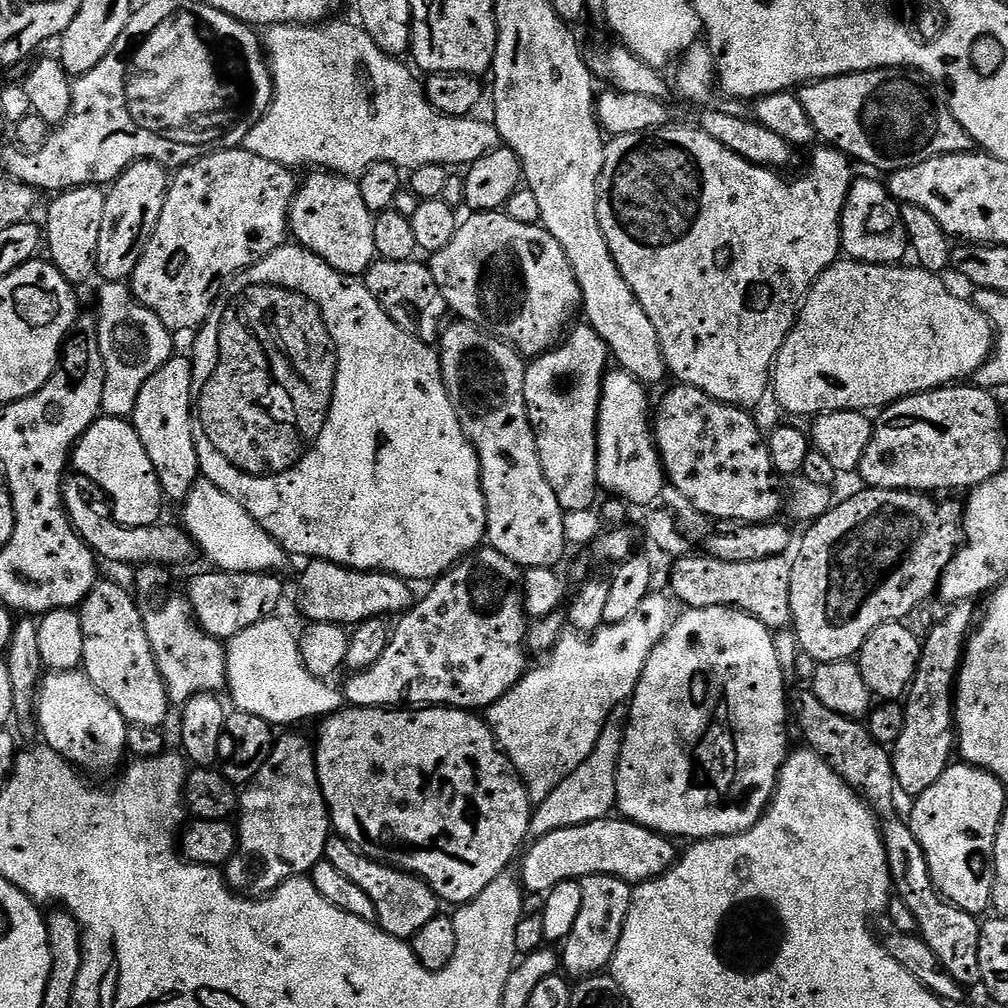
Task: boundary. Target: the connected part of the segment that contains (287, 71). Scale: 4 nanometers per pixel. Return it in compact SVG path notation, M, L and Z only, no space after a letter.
M324 22L321 24L274 24L263 33L262 45L266 53L266 59L272 70L272 105L268 107L268 113L255 124L246 134L243 147L248 149L250 154L258 154L258 158L266 158L266 162L278 162L283 168L300 170L303 164L312 164L313 169L336 172L339 176L350 176L359 178L374 162L390 162L401 170L414 170L418 166L430 166L431 164L452 164L472 165L475 160L481 160L488 152L501 147L500 132L495 123L484 120L476 120L472 116L447 116L428 101L428 95L424 93L423 83L418 79L417 73L411 67L407 68L403 59L386 54L378 50L374 38L366 34L359 23L332 24Z

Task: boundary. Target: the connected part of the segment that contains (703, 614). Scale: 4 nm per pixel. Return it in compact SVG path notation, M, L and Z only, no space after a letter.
M710 606L709 608L689 608L671 621L663 638L654 646L646 666L642 670L628 709L628 722L624 730L624 745L620 751L620 761L616 771L616 808L626 820L633 820L651 832L659 832L669 838L689 836L689 841L711 840L718 836L737 836L754 827L776 790L780 775L780 765L784 763L789 751L788 728L790 732L790 700L784 696L786 674L778 662L778 650L774 650L773 633L758 618L737 608Z

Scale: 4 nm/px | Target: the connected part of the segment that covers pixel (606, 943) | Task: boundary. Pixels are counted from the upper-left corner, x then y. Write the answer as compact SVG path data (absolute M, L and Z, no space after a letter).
M583 876L579 883L582 892L581 910L569 936L562 941L563 971L575 978L603 973L611 965L626 926L626 918L632 909L634 891L633 885L613 876Z

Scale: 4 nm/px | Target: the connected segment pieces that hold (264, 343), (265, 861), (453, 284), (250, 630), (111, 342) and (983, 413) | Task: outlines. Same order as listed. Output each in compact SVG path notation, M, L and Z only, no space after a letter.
M295 242L285 243L284 247L277 250L273 255L262 258L259 264L260 270L256 270L256 276L272 276L272 280L268 280L268 282L248 282L246 286L238 286L238 288L234 286L234 290L230 290L230 294L223 294L226 303L224 308L220 308L220 320L216 324L216 338L220 340L220 348L216 348L216 362L214 362L212 368L192 372L192 406L194 409L192 433L194 434L194 446L198 454L203 479L209 480L214 486L218 486L218 490L230 494L230 498L234 498L234 502L238 502L243 506L250 514L250 518L254 518L254 522L258 522L258 526L262 526L262 530L266 530L271 534L284 547L285 552L293 557L308 556L304 558L309 561L329 560L338 566L353 568L359 572L388 572L392 576L398 576L401 580L409 582L417 582L416 580L431 582L435 580L436 577L441 576L449 568L453 568L459 560L463 560L468 553L481 547L485 543L488 531L488 511L484 501L484 491L480 488L480 459L475 446L464 437L462 426L454 414L454 406L450 402L442 378L437 349L431 344L425 344L423 340L414 338L406 330L402 330L396 325L386 314L386 310L382 310L382 306L374 298L374 294L370 294L370 290L364 285L363 279L355 276L343 276L322 258L318 258L313 252L307 252Z
M284 736L275 741L272 746L270 758L266 758L266 762L262 766L262 770L258 770L258 774L251 780L249 784L239 793L238 796L238 843L236 852L226 865L226 879L229 888L233 892L249 898L264 898L275 892L279 884L285 884L287 880L293 876L303 876L311 873L319 860L324 859L324 847L328 845L330 839L330 817L328 815L328 803L324 801L324 795L320 789L320 783L316 777L316 754L314 744L311 739L308 740L304 736Z
M503 210L472 212L469 217L465 224L463 221L457 227L454 238L450 238L446 246L431 253L434 282L438 282L438 290L442 290L449 309L457 312L461 321L476 324L485 332L505 340L521 356L535 358L561 339L562 333L569 327L568 315L581 307L580 287L574 278L574 270L570 270L570 261L566 259L562 246L558 246L558 242L554 242L540 224L514 222L514 218L507 216Z
M280 618L254 622L254 626L246 626L242 634L227 641L226 670L230 692L236 696L252 696L251 711L260 713L273 726L330 716L346 704L339 687L331 688L331 683L319 680L306 670L297 633L292 633Z
M105 281L98 290L96 341L106 371L101 411L112 420L129 417L141 387L174 354L171 331L156 314L137 303L123 281Z
M945 386L942 388L934 388L930 392L918 392L915 396L906 396L903 400L895 400L893 404L889 404L887 408L879 413L880 417L875 417L872 426L872 437L870 442L862 449L858 461L858 473L865 481L863 482L869 488L898 488L910 492L923 492L925 494L940 494L943 488L964 488L963 490L971 490L977 488L982 482L986 482L1001 472L1006 467L1004 460L1004 428L1000 425L1000 410L1002 404L995 399L993 393L989 389L977 386L970 388L960 388L964 386Z

